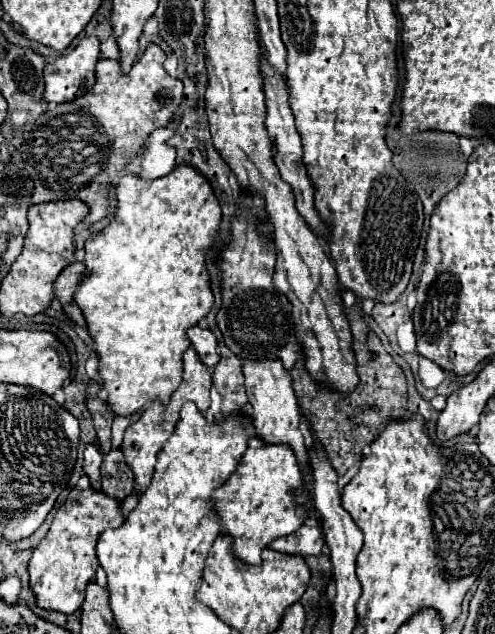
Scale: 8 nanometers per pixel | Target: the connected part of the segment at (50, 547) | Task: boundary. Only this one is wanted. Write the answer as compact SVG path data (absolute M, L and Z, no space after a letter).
M87 477L77 481L65 505L57 509L47 535L33 549L27 565L29 589L35 595L37 607L65 615L79 611L83 603L83 589L93 581L95 571L99 569L99 561L95 557L97 539L107 527L119 527L123 523L119 505L121 503L117 499L107 497L101 491L93 491Z

